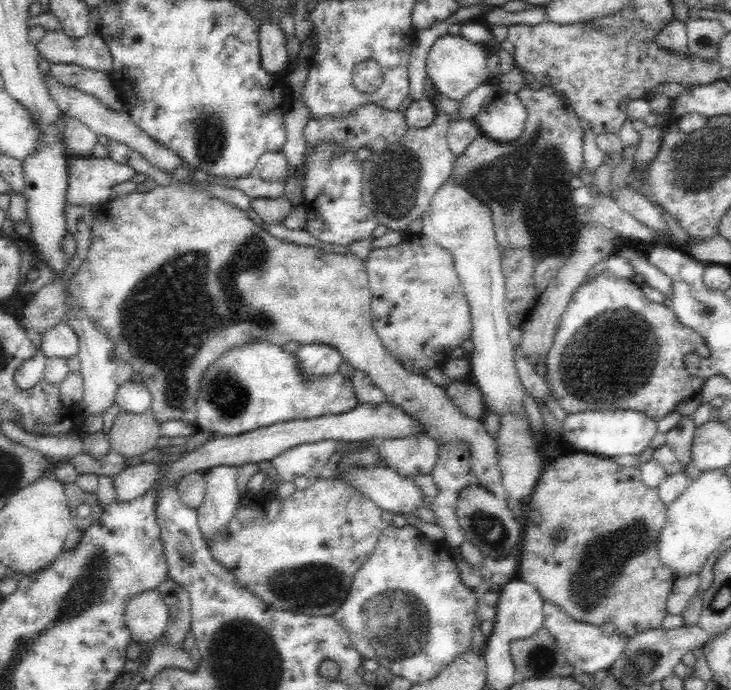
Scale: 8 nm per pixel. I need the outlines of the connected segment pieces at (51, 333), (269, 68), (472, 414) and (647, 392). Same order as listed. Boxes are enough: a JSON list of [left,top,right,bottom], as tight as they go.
[[42,322,78,358],[259,20,288,74],[445,381,486,420],[544,269,710,421]]

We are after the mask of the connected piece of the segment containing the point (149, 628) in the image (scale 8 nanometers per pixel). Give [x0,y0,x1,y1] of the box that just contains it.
[124,588,168,643]

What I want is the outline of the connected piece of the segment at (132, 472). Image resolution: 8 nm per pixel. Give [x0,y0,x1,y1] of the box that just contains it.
[112,460,160,501]

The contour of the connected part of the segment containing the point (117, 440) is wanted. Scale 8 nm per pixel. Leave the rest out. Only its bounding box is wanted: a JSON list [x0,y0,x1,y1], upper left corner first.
[109,410,160,458]

